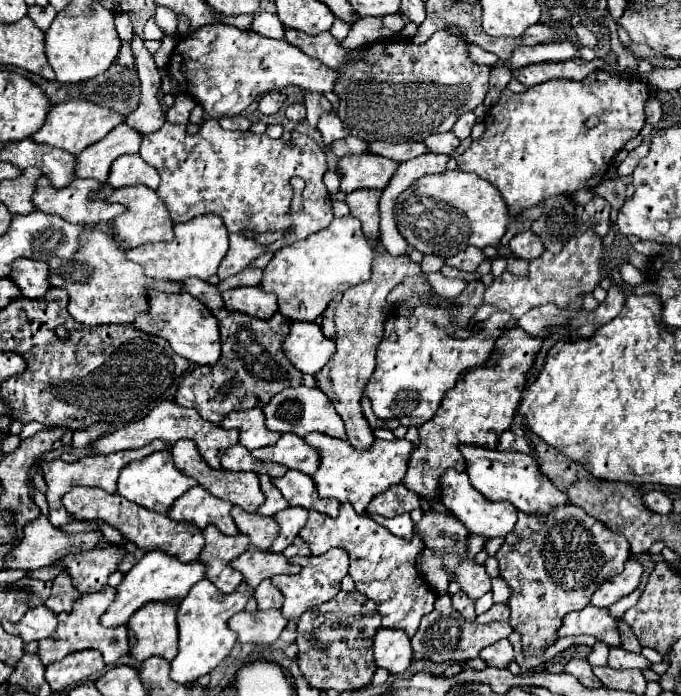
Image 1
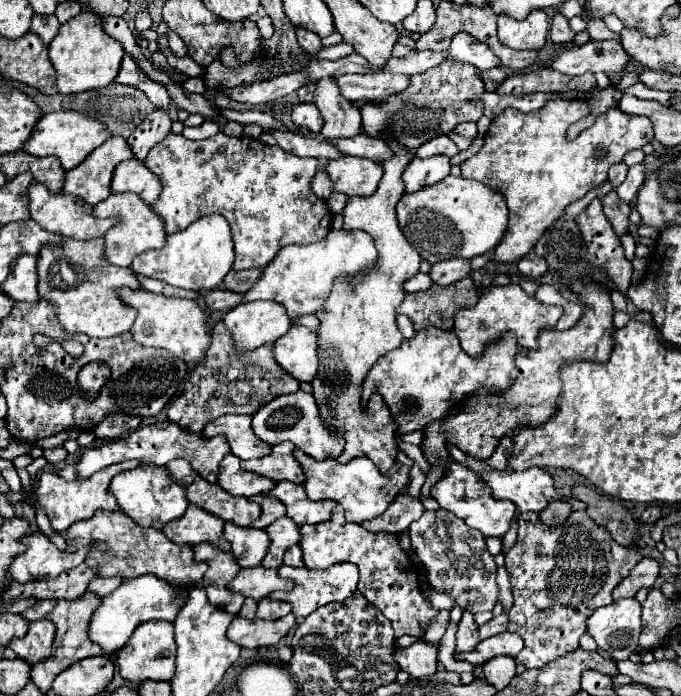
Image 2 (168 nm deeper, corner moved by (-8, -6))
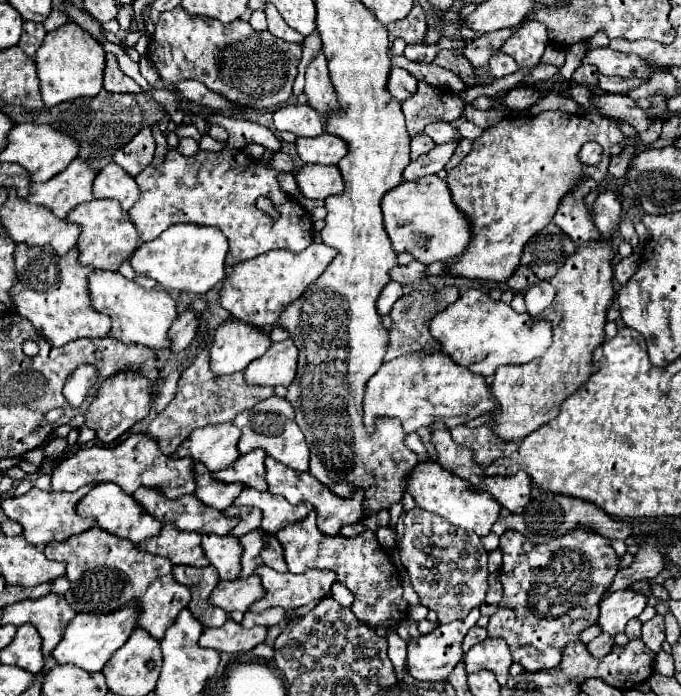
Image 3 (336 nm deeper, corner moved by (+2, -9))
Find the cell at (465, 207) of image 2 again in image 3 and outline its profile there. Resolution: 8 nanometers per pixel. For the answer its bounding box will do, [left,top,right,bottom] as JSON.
[382,175,470,265]

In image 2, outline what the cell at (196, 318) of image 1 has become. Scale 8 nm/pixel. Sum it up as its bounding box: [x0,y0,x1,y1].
[118,288,212,362]

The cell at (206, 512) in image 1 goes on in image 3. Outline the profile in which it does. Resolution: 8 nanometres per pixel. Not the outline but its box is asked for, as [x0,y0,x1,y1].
[140,527,206,567]

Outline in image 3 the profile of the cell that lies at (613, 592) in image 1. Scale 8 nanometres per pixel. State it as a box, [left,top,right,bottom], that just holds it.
[608,541,664,593]

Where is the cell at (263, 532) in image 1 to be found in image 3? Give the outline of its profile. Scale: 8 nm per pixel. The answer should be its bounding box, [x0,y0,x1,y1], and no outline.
[202,535,242,579]

